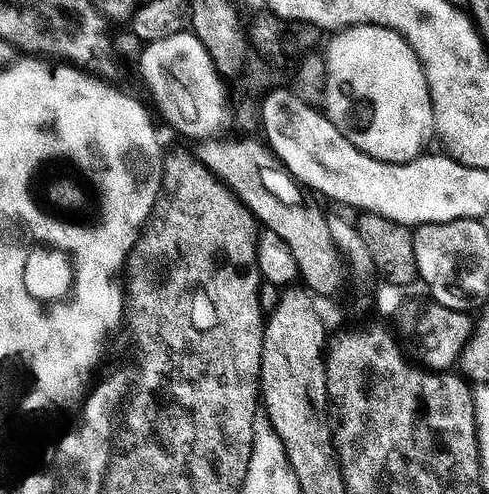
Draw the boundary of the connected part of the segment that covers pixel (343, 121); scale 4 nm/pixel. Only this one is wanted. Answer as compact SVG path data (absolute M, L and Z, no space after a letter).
M357 25L354 29L345 29L334 34L335 37L331 41L331 46L325 50L327 58L327 103L325 112L327 118L345 135L345 139L349 139L349 143L353 143L353 147L357 147L365 155L369 155L378 161L385 163L393 163L394 165L403 165L406 161L415 161L424 152L423 144L435 133L435 107L431 102L431 91L427 76L423 70L423 65L419 62L419 56L413 51L413 47L405 38L397 31L386 29L385 27L377 27L376 25Z

